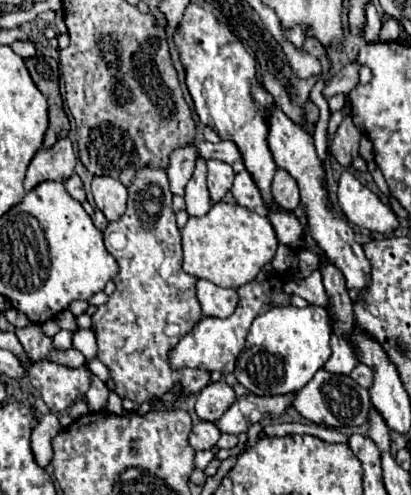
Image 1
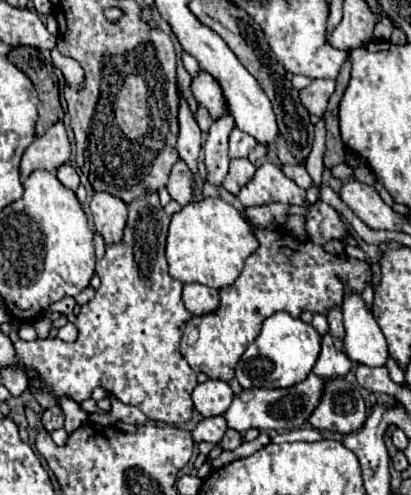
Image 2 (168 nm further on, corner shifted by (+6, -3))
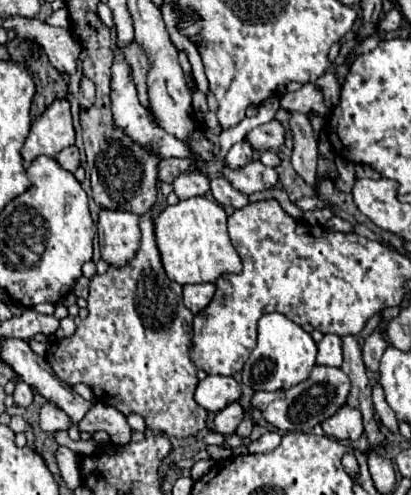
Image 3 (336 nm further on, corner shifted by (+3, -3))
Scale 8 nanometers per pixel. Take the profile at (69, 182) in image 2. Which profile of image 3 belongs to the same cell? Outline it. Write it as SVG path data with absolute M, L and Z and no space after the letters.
M71 145L71 147L65 147L57 157L55 157L57 161L59 161L59 165L63 167L63 169L67 169L67 171L71 171L71 173L75 173L75 169L79 167L79 149L75 147L75 145Z

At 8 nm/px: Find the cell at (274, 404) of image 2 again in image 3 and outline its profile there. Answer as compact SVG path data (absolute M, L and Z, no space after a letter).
M315 365L309 379L291 389L285 389L283 397L279 397L279 393L267 393L267 391L255 393L253 407L259 407L267 423L271 423L277 429L293 431L293 433L309 433L313 431L313 427L333 417L347 403L349 389L351 389L351 381L341 369Z

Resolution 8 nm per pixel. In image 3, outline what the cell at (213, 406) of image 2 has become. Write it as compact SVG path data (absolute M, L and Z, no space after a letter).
M207 375L199 381L195 391L195 401L209 413L217 413L241 397L241 387L233 377Z

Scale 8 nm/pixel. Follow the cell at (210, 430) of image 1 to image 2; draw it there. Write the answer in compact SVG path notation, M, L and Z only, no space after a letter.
M222 415L218 417L208 417L208 419L202 419L196 429L192 431L192 439L194 443L202 443L202 441L208 441L208 443L218 443L222 439L222 435L226 433L226 421Z

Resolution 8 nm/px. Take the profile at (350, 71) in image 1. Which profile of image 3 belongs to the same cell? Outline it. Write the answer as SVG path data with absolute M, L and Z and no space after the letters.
M313 83L303 85L299 91L295 93L287 93L281 97L281 109L285 111L299 111L299 113L309 113L309 111L317 111L319 117L327 117L329 109L323 103L323 95L319 93L319 89L315 89Z

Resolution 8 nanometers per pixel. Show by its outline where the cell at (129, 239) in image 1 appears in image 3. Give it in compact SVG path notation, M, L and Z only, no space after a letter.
M145 215L141 217L141 247L135 255L133 261L129 261L125 267L117 269L117 267L109 267L105 275L99 275L99 277L93 277L91 279L91 287L89 287L89 297L87 297L87 309L89 309L89 315L87 319L75 319L75 333L67 339L59 339L59 341L53 341L47 349L47 361L49 365L53 367L55 375L61 377L61 381L69 383L69 385L75 385L75 383L83 383L87 385L93 395L95 395L95 401L97 403L103 403L103 405L113 405L115 409L119 409L123 415L129 415L129 413L137 413L145 419L145 425L153 431L159 431L159 433L165 433L167 437L189 437L189 435L195 435L199 433L205 425L207 425L207 411L195 403L193 399L193 393L195 393L195 387L197 387L197 367L195 363L191 361L189 357L189 349L191 349L191 339L193 339L193 313L189 313L189 309L183 305L183 297L181 297L181 285L167 279L165 277L165 271L161 269L161 257L157 253L157 243L153 241L153 219L151 215Z

